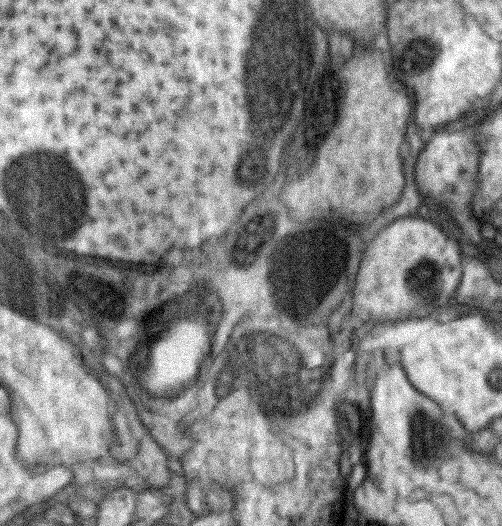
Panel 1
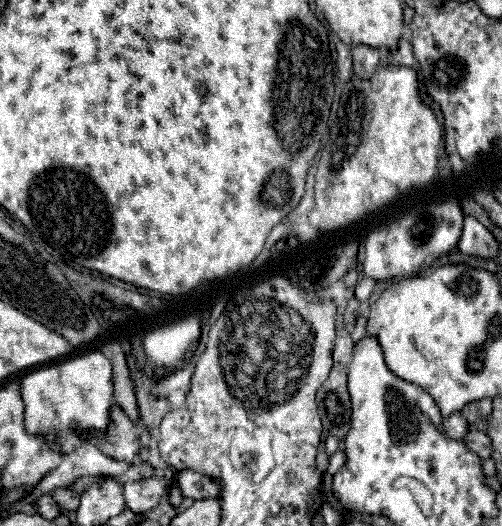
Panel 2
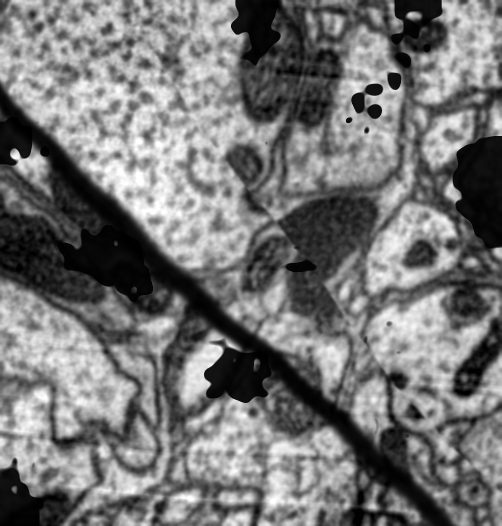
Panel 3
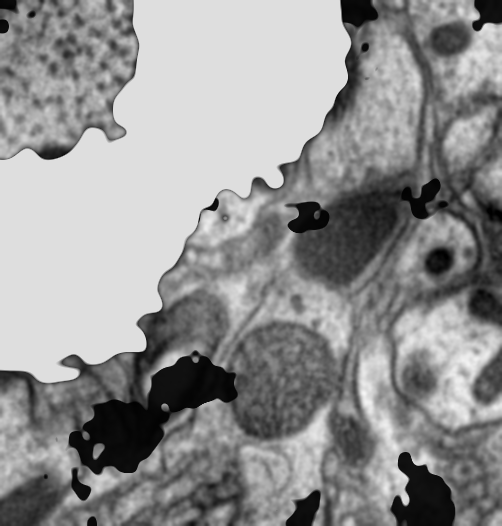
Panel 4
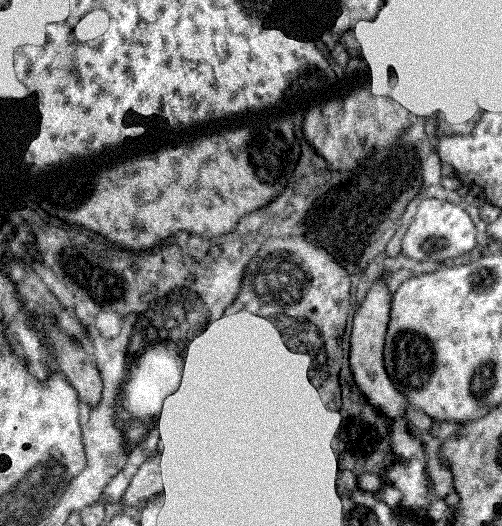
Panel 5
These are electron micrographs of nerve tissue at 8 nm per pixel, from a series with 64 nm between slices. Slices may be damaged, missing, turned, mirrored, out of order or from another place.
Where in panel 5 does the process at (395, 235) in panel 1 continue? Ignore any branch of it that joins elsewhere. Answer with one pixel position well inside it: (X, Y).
(441, 232)

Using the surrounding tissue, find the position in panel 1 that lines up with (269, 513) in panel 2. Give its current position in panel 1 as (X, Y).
(290, 522)

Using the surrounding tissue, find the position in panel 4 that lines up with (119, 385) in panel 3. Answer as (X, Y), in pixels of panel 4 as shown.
(94, 384)

